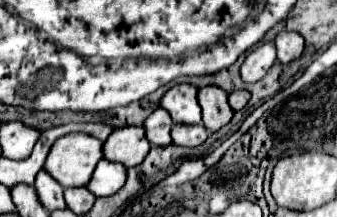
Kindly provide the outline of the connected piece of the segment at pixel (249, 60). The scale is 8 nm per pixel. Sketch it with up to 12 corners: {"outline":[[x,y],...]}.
{"outline":[[261,44],[241,66],[245,84],[259,82],[275,62],[275,46]]}

